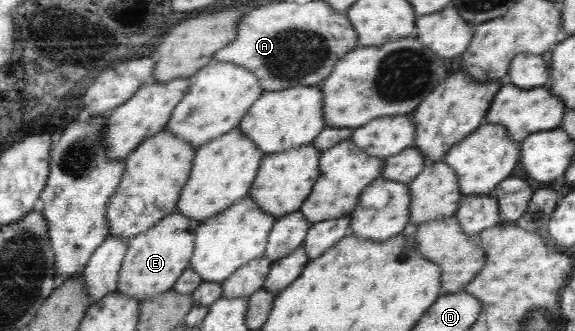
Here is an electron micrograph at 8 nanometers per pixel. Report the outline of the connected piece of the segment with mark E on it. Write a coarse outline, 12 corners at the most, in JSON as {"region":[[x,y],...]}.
{"region":[[176,210],[128,241],[118,291],[142,302],[190,265],[198,221]]}

